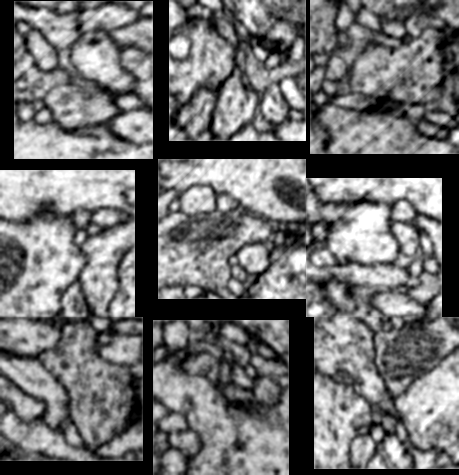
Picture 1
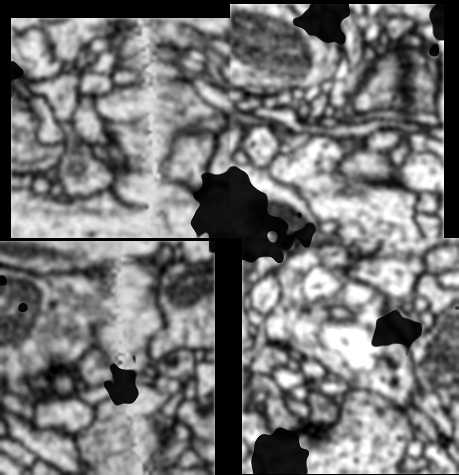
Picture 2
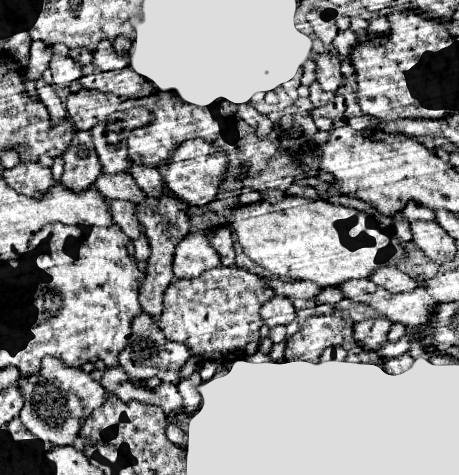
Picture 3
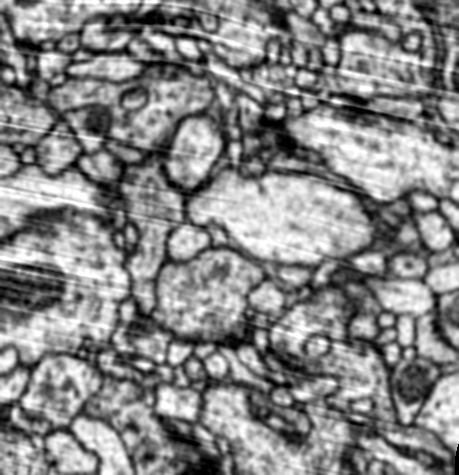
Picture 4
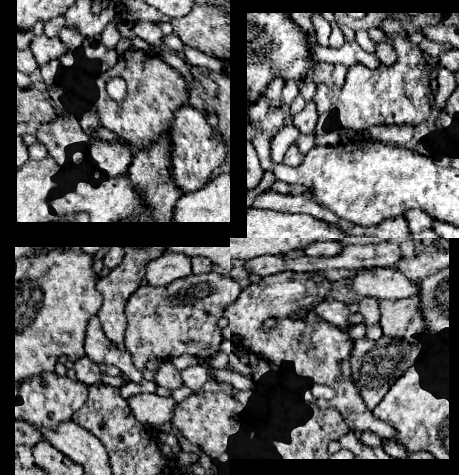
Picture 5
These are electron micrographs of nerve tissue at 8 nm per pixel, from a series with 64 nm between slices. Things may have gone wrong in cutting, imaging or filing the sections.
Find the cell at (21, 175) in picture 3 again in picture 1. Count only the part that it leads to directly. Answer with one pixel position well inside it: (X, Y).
(25, 112)

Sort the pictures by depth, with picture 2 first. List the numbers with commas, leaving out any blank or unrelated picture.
2, 1, 5, 4, 3

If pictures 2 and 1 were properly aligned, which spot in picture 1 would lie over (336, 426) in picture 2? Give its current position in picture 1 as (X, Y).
(283, 405)

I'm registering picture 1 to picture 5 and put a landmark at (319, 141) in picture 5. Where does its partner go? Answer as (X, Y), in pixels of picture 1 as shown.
(326, 97)

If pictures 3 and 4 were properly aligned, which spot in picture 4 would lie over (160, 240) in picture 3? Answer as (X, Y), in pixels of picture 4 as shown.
(150, 224)

